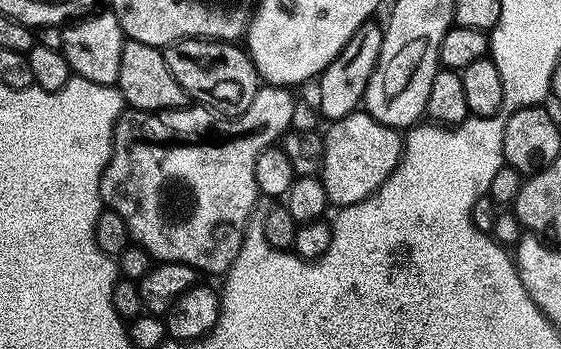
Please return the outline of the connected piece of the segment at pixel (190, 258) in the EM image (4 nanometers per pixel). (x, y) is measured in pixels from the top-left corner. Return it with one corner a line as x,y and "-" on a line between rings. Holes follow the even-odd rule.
262,87
255,102
251,102
251,110
246,111
247,118
243,118
243,122
233,118
228,122
215,125
213,134
197,142
197,152
191,152
193,156
177,156
183,152
167,150
167,136
175,134
177,130
187,130
184,111
178,110
172,114
162,115
144,125
148,132
161,132
163,128
163,134
165,134
163,150
161,150
161,144
157,148
135,146
133,152
129,152
129,156
124,161
129,167
121,166
117,169
114,167
108,173
108,187
113,190
128,190
131,186
131,166
140,165
141,162
149,164
171,162
171,168
173,164
177,164
177,172
179,172
179,164
183,162
183,172
187,172
187,182
195,186
195,194
197,194
197,210
193,210
193,206
189,208
183,206
183,210
179,208
173,210
173,212
185,214
183,216
185,226
177,230
177,240
159,240
159,254
154,254
154,261
161,264
186,264
188,267
197,269
201,274
228,273
239,258
241,249
245,247
247,239
245,231
248,230
249,219
257,208
257,195
263,192
262,185
257,183
257,160
264,152
272,149
277,144
276,140
292,126
293,119
297,116
297,100
293,95
294,93
287,88
-
231,130
237,136
237,140
233,140
-
227,136
231,138
231,142
225,142
-
211,146
215,150
223,150
223,146
227,148
217,158
217,156
211,156

